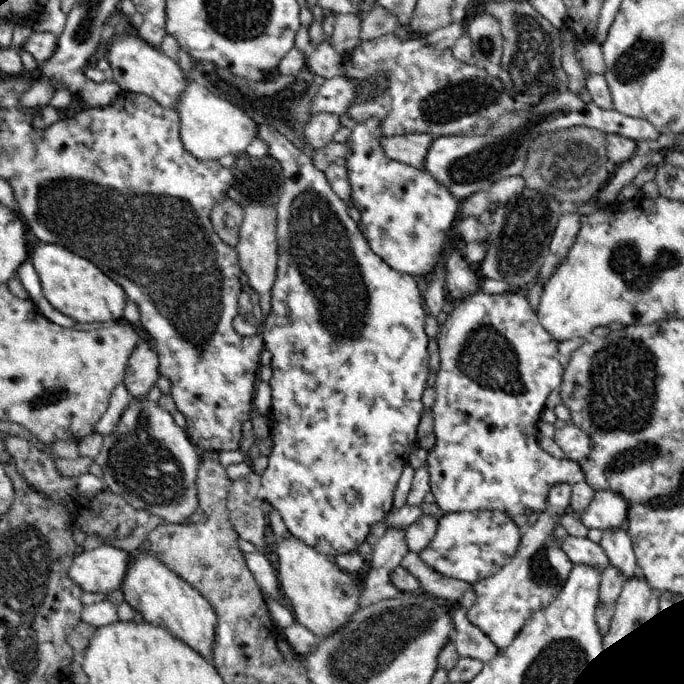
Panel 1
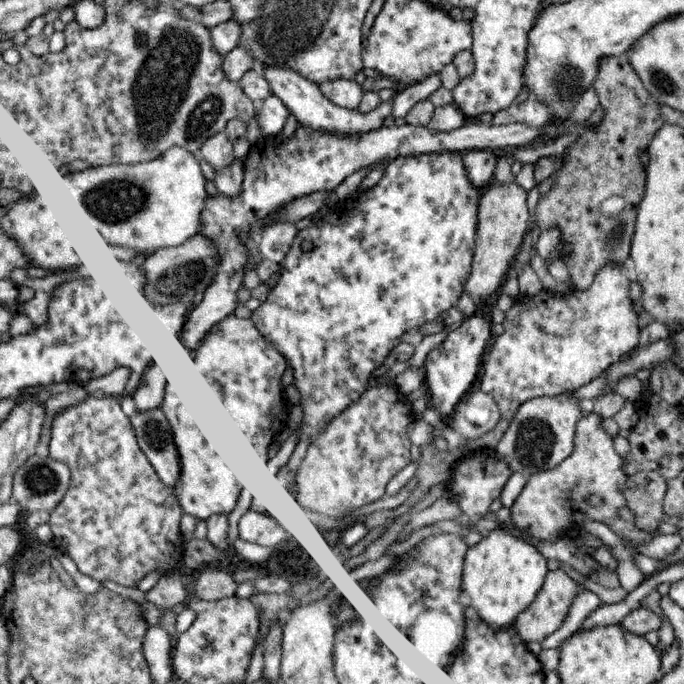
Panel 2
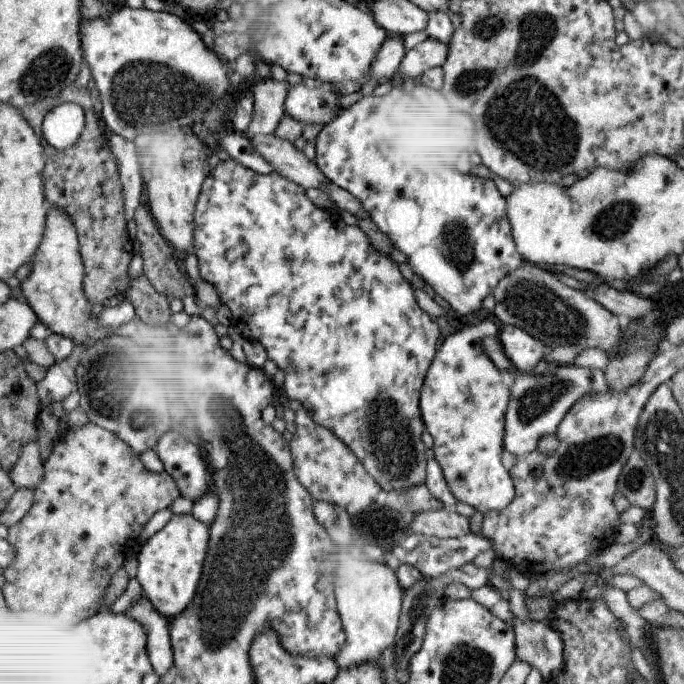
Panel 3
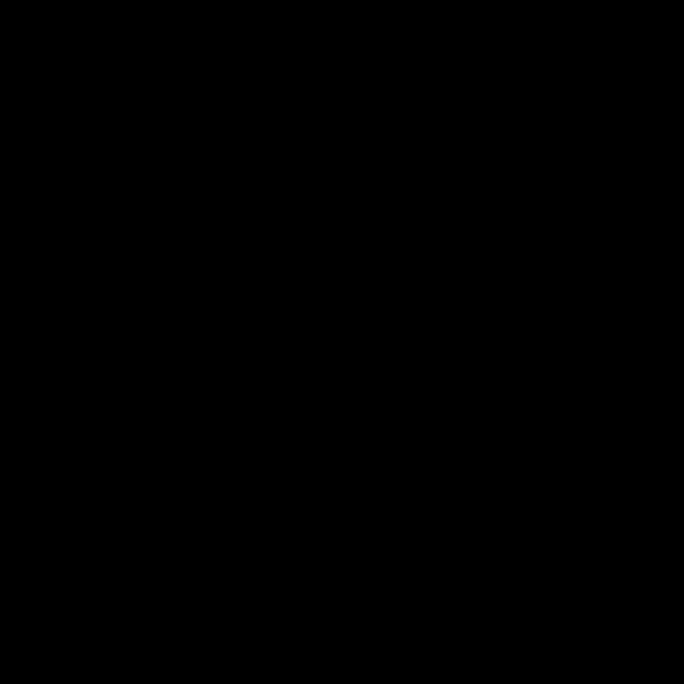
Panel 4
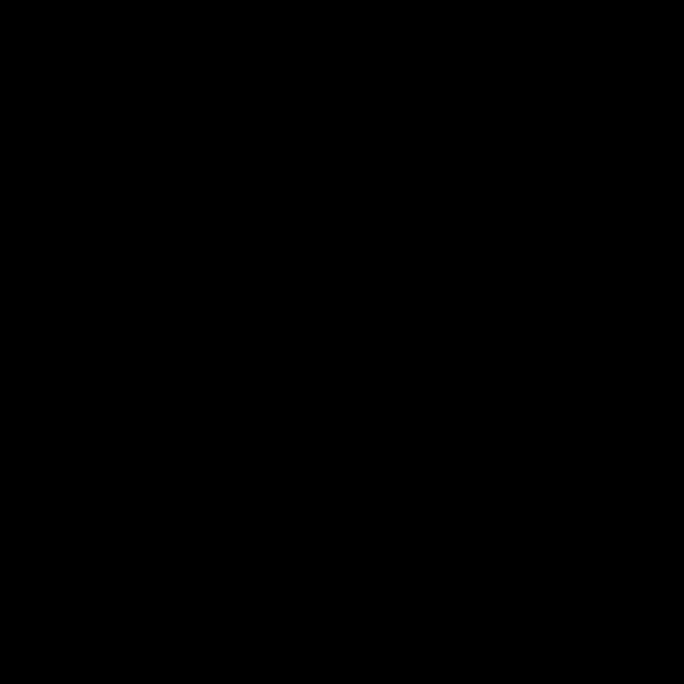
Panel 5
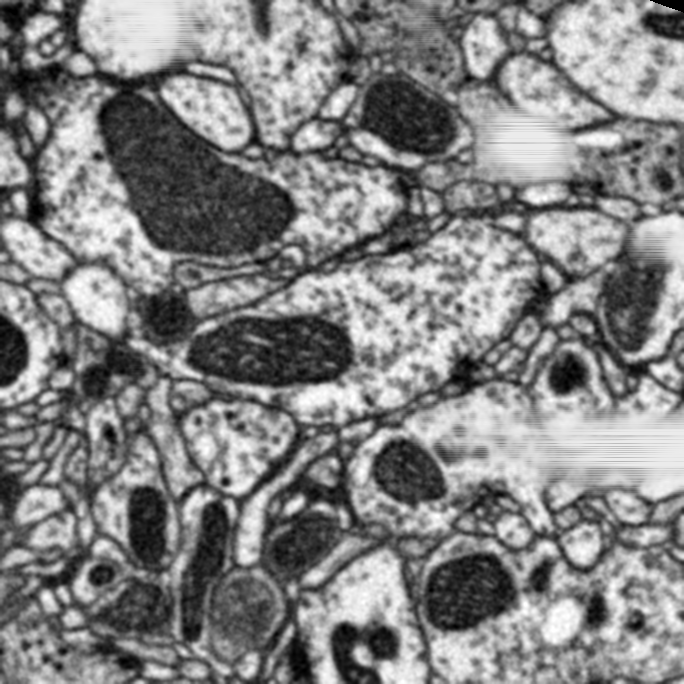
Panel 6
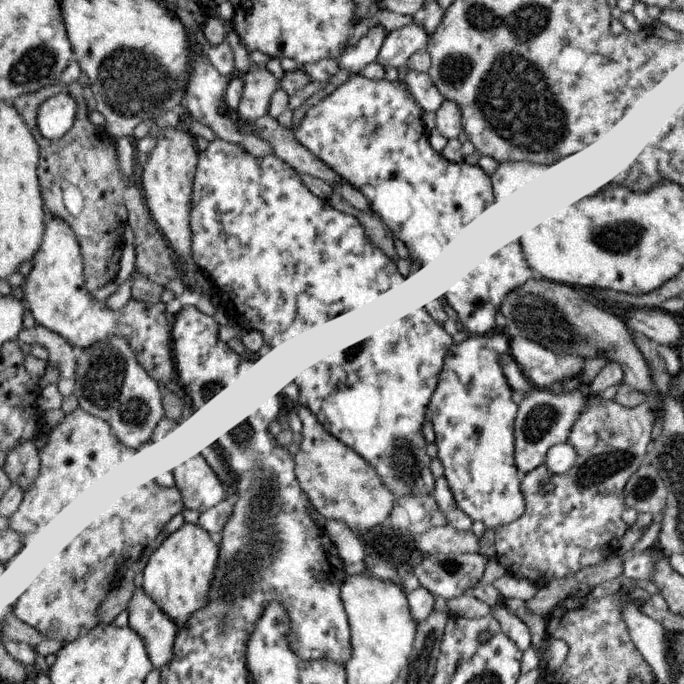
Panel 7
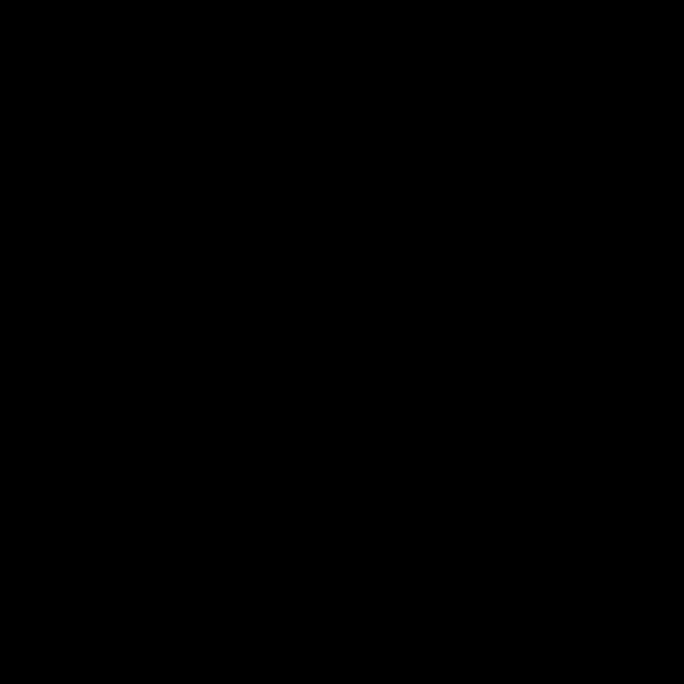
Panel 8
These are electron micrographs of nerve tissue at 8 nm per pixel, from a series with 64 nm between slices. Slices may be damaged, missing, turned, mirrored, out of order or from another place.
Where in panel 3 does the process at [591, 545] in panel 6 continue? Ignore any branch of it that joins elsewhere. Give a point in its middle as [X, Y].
[430, 54]

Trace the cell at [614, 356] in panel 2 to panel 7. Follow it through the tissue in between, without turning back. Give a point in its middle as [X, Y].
[55, 292]

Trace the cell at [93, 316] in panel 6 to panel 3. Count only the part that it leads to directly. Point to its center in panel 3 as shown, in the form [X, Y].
[368, 595]

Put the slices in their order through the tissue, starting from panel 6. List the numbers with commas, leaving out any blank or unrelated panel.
6, 1, 3, 7, 2

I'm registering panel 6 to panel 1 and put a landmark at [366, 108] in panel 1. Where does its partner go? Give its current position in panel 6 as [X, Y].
[127, 439]

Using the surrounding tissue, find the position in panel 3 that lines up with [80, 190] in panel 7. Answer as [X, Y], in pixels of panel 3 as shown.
[87, 200]

